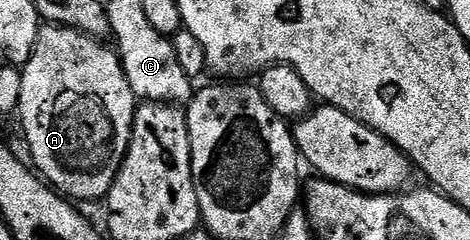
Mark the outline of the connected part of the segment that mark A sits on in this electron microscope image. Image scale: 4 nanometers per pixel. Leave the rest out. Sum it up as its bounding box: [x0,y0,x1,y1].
[16,24,136,202]

